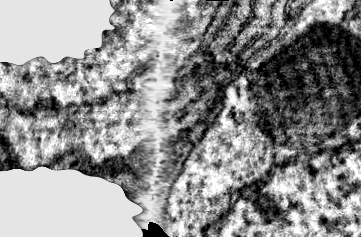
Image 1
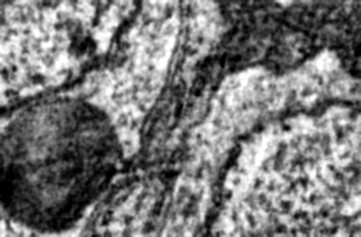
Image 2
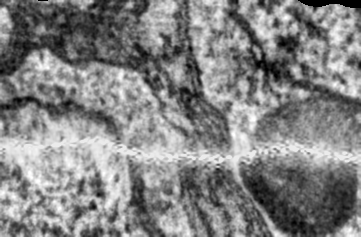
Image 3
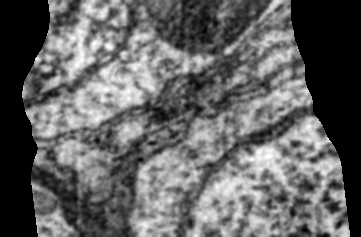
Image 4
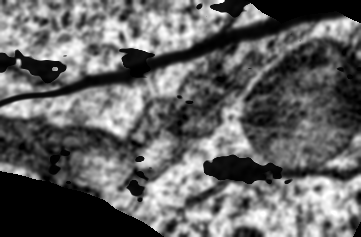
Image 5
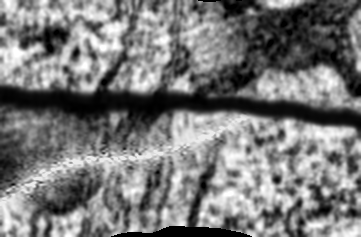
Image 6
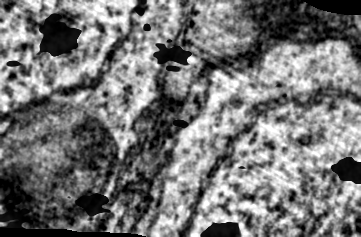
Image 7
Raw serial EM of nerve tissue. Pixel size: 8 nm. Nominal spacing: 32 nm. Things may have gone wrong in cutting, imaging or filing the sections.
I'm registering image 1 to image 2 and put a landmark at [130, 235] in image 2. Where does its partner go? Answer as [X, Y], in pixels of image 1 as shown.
[253, 4]

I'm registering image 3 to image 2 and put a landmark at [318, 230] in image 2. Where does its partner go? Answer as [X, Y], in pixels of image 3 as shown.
[34, 231]

